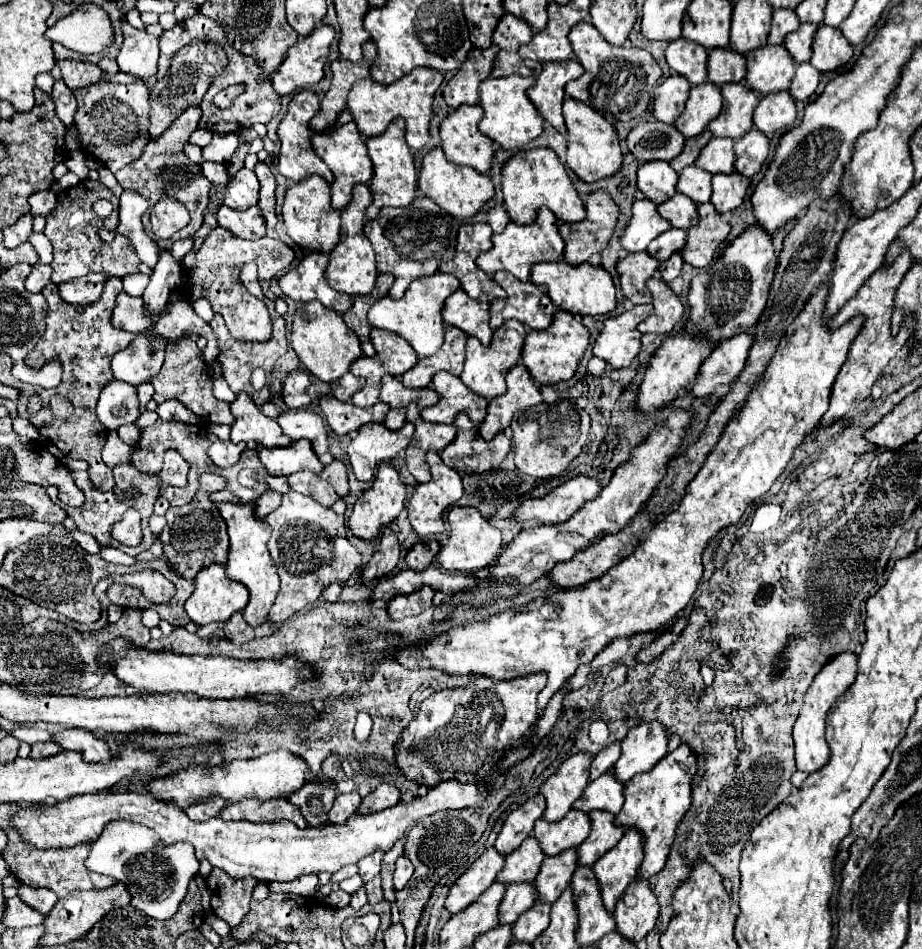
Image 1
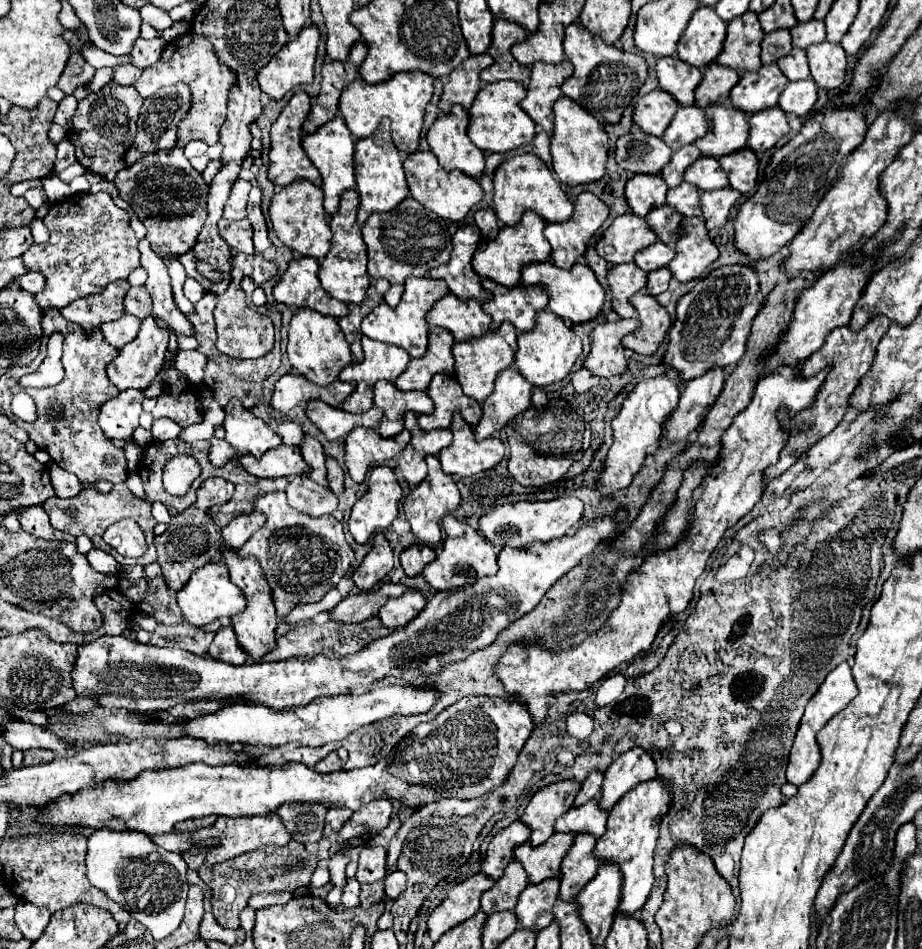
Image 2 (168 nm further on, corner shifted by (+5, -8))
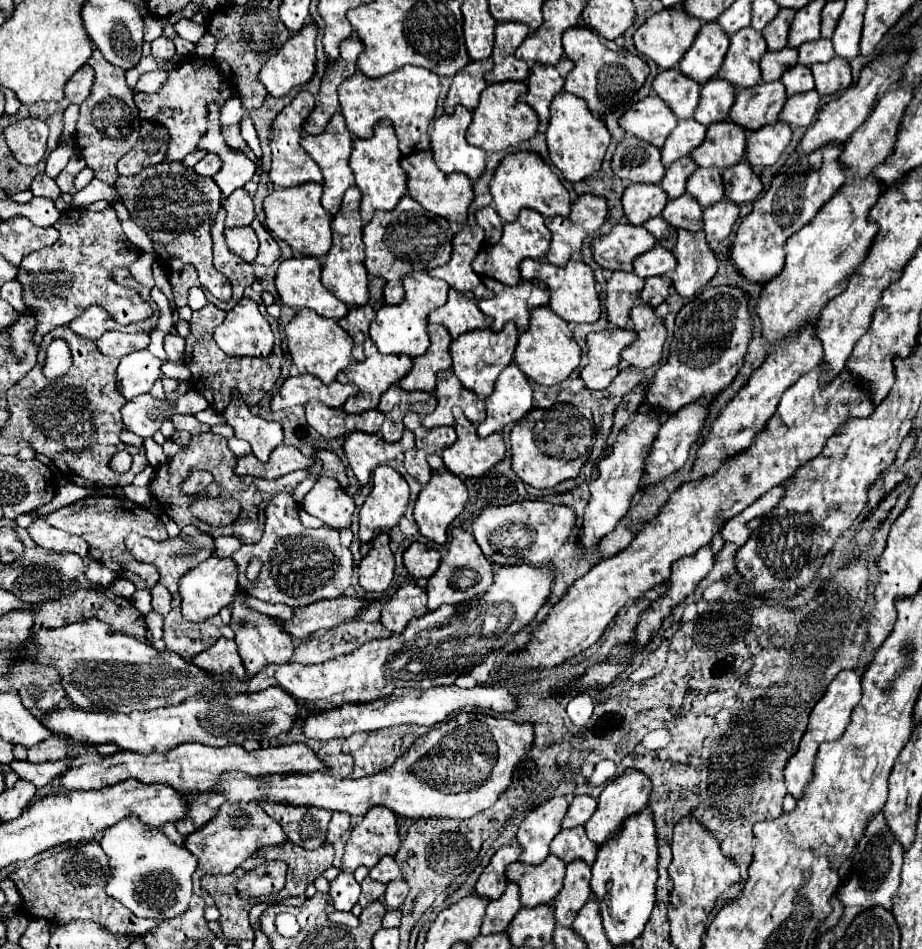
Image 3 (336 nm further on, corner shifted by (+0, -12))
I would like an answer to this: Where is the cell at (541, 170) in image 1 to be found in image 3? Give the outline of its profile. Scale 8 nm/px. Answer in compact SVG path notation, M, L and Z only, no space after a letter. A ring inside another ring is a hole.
M532 150L506 154L494 172L490 192L494 196L494 208L504 222L516 220L522 208L534 208L544 218L554 218L554 216L568 216L572 206L568 190L562 186L560 178L550 170L550 166L542 160L542 156Z

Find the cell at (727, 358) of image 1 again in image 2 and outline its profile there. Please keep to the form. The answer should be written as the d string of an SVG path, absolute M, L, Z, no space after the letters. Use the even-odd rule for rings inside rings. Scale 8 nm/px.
M713 368L705 376L693 378L685 384L679 404L665 422L665 440L675 444L685 440L701 420L705 420L709 408L715 404L725 382L725 368Z

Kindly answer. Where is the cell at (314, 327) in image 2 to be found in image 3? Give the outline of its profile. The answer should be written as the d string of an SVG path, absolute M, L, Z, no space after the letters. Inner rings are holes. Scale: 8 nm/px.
M300 310L286 326L286 340L288 340L288 352L292 356L292 362L296 364L300 374L312 374L322 380L322 384L330 384L336 380L336 376L352 362L352 340L346 334L346 330L330 318L318 316L310 310Z

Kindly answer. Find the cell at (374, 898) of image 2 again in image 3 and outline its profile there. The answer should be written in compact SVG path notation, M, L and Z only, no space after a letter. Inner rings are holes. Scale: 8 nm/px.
M364 878L364 882L360 886L362 886L362 894L360 894L360 900L358 900L360 906L368 906L368 904L380 900L386 892L384 884L378 884L376 880L370 880L370 878Z

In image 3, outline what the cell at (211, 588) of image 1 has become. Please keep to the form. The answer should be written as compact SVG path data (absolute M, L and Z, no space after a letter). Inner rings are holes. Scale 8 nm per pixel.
M216 558L204 560L186 576L182 576L180 584L180 596L182 596L182 614L188 622L206 622L208 618L216 616L222 608L228 608L234 602L234 596L238 592L238 570L232 558Z

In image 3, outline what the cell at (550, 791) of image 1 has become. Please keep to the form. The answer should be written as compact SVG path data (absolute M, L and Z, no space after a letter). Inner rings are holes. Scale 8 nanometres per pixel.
M554 796L536 806L520 824L516 842L522 846L520 860L526 864L540 864L550 854L552 838L562 830L562 818L570 804L564 796Z

